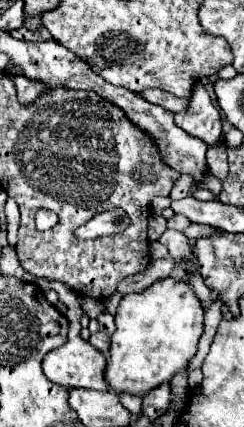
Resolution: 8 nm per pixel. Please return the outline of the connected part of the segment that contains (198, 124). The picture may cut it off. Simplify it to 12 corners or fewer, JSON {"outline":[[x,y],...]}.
{"outline":[[200,83],[188,109],[180,129],[202,141],[222,133],[220,113]]}

